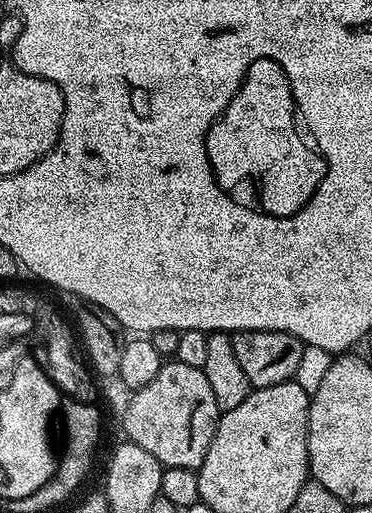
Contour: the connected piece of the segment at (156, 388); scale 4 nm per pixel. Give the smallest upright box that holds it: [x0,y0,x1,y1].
[124,358,222,470]

